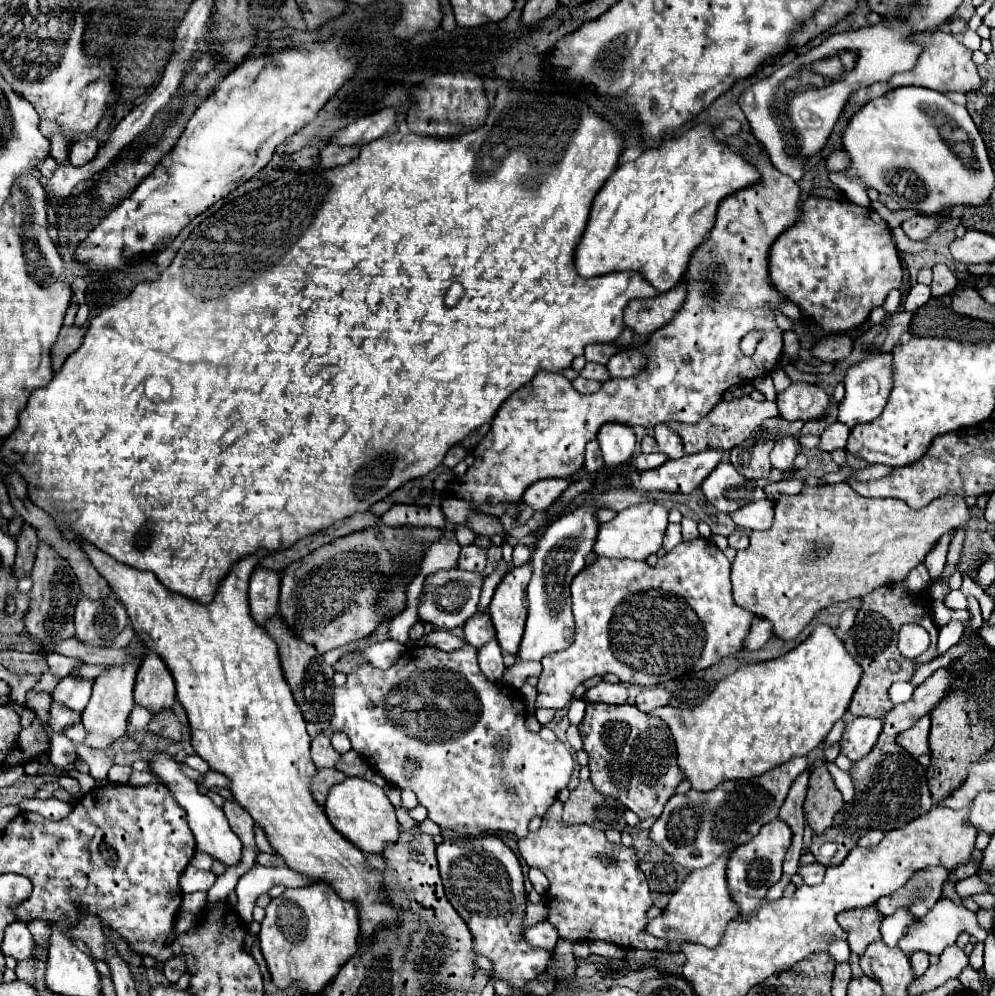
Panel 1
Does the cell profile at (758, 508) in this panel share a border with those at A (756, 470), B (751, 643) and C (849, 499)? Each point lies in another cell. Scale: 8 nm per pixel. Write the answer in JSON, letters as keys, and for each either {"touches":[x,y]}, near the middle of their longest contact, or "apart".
{"A":"apart","B":"apart","C":{"touches":[771,523]}}

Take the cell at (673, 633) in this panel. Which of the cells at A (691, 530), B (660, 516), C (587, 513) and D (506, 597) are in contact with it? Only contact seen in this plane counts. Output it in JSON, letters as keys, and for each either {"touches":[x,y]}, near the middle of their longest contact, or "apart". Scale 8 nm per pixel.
{"A":{"touches":[691,540]},"B":{"touches":[621,558]},"C":{"touches":[572,615]},"D":"apart"}

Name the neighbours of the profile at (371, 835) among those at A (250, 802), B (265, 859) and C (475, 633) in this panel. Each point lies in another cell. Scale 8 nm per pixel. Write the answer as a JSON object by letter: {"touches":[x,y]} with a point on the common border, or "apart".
{"A":{"touches":[340,832]},"B":"apart","C":"apart"}

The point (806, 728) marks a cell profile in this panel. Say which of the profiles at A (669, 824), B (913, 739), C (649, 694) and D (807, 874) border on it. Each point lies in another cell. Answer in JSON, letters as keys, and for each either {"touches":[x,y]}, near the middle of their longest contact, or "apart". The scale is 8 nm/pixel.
{"A":{"touches":[748,778]},"B":"apart","C":{"touches":[657,707]},"D":"apart"}

